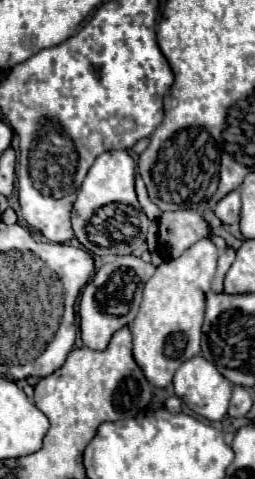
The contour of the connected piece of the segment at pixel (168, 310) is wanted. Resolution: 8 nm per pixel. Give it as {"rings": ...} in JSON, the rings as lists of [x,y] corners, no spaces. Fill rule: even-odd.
{"rings":[[[210,238],[192,244],[182,256],[162,262],[144,286],[144,298],[136,320],[130,324],[134,360],[156,388],[166,388],[178,366],[200,352],[206,292],[216,274],[218,248]]]}

